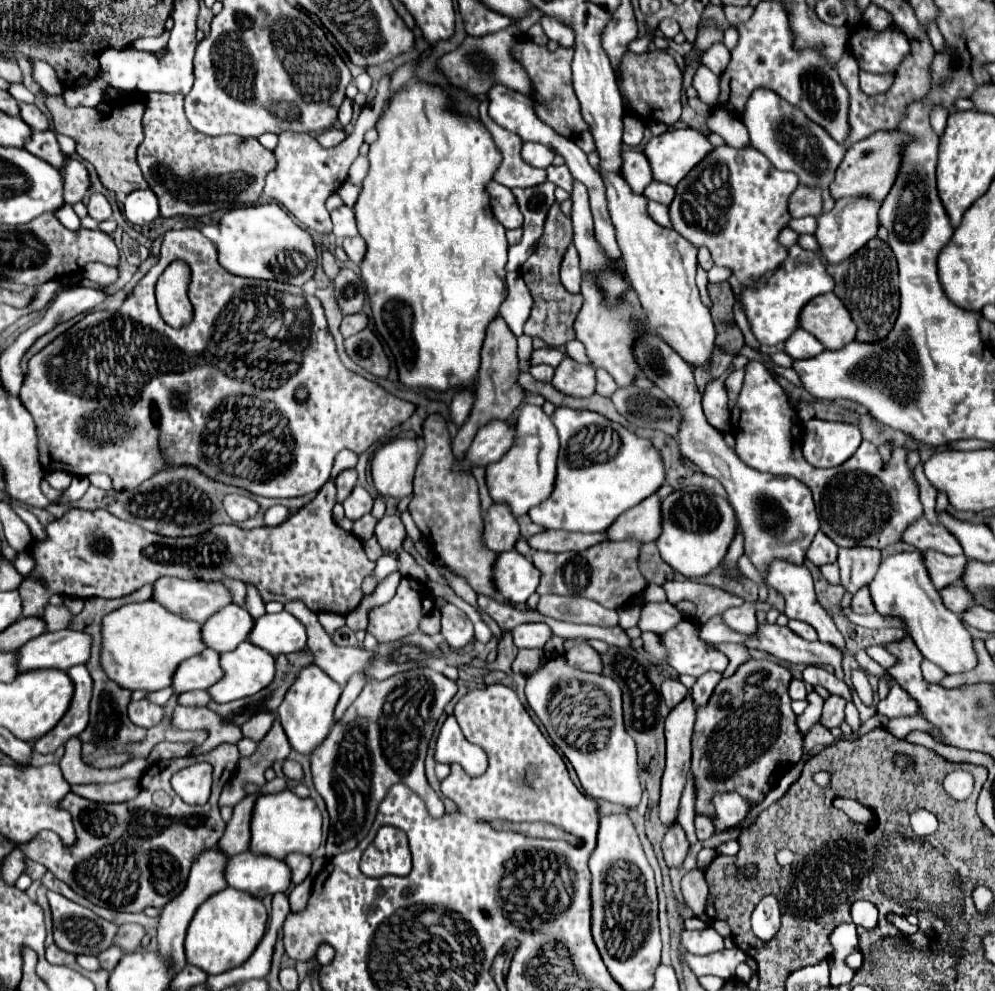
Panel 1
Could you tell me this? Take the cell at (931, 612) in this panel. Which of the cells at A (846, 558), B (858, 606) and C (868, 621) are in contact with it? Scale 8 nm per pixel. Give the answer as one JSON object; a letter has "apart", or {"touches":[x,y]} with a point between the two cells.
{"A":{"touches":[876,571]},"B":{"touches":[870,597]},"C":{"touches":[890,617]}}

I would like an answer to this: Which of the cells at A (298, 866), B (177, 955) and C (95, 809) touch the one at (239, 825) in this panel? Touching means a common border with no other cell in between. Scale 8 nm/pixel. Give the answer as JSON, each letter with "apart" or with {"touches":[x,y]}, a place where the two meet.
{"A":"apart","B":{"touches":[223,851]},"C":{"touches":[222,834]}}

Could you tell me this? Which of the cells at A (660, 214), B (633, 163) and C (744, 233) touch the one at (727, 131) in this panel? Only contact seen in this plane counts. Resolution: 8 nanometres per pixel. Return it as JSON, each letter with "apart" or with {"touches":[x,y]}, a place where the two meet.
{"A":"apart","B":"apart","C":{"touches":[737,148]}}

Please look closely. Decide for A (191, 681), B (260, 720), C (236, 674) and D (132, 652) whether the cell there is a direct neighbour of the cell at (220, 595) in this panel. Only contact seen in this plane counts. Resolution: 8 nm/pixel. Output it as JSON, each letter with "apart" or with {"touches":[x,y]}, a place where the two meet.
{"A":"apart","B":"apart","C":"apart","D":{"touches":[174,612]}}

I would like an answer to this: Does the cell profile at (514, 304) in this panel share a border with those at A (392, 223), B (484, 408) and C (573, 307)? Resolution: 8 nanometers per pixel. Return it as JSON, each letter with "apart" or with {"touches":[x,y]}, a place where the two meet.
{"A":{"touches":[506,294]},"B":{"touches":[508,326]},"C":{"touches":[530,295]}}

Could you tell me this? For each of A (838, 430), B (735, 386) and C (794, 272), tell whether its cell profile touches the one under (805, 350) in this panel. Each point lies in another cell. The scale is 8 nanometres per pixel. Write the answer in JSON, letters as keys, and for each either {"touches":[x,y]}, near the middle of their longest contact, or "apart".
{"A":"apart","B":"apart","C":{"touches":[791,333]}}

